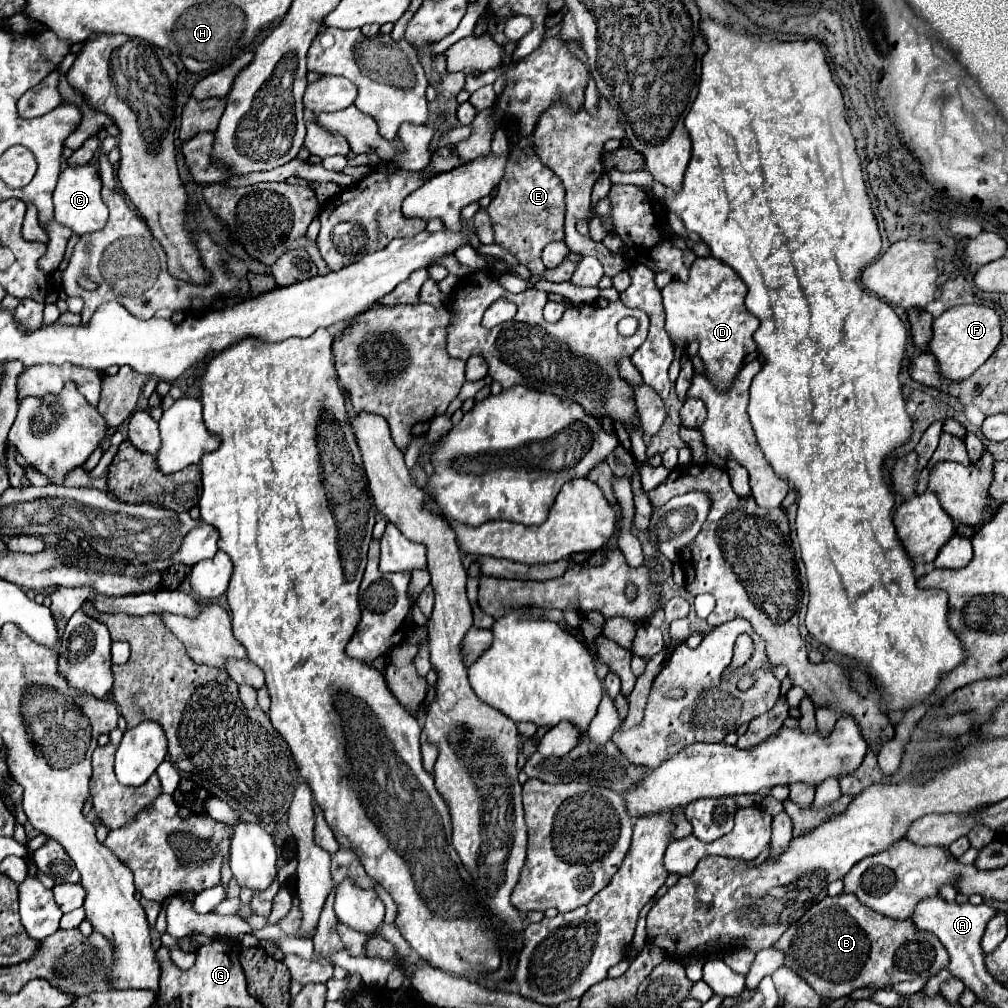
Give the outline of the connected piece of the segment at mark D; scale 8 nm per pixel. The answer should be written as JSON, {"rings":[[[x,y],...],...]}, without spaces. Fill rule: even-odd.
{"rings":[[[715,257],[697,259],[689,269],[689,281],[671,281],[663,291],[663,307],[667,313],[665,329],[673,341],[699,341],[699,357],[705,365],[703,375],[719,389],[727,391],[743,367],[743,359],[757,349],[753,333],[757,317],[745,307],[747,287],[741,277]]]}

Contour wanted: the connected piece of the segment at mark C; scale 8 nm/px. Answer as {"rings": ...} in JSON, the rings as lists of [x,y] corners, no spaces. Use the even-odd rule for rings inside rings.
{"rings":[[[83,165],[83,167],[67,167],[59,175],[59,183],[53,193],[55,203],[55,221],[73,229],[77,235],[101,231],[109,219],[109,209],[101,199],[101,179],[95,167]]]}

